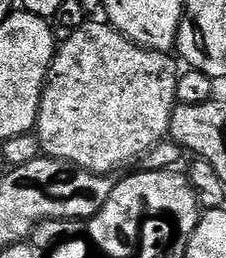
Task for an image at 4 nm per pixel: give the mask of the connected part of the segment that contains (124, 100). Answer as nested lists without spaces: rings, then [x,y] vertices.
[[[88,21],[82,27],[77,28],[69,38],[62,40],[58,44],[55,59],[51,62],[51,68],[47,74],[47,85],[43,89],[39,116],[35,122],[34,130],[34,134],[39,136],[39,146],[42,154],[48,159],[60,159],[66,163],[72,163],[74,167],[80,167],[98,175],[109,176],[114,176],[116,174],[115,171],[129,166],[134,159],[135,162],[142,160],[143,156],[149,154],[158,143],[162,143],[168,138],[167,130],[177,102],[177,81],[181,74],[180,64],[174,58],[172,58],[173,60],[171,58],[170,54],[161,51],[151,51],[147,47],[139,47],[132,39],[124,37],[121,32],[115,30],[106,21],[100,21],[100,23]]]

